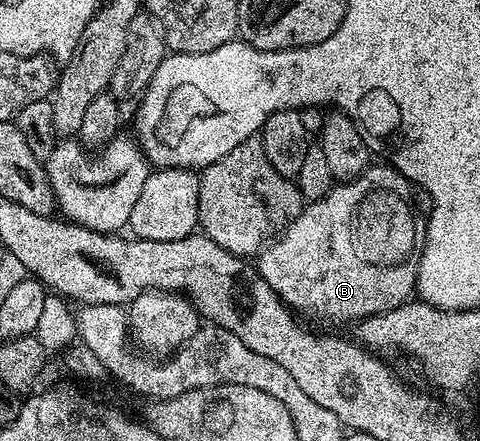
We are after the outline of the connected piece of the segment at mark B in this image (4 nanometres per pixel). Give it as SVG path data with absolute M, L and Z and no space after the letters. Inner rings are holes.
M376 165L368 166L367 170L362 171L359 176L355 179L348 179L346 181L340 182L337 187L337 195L339 191L339 207L331 207L332 200L330 198L317 199L308 202L302 213L293 220L293 222L283 230L283 232L274 241L268 242L267 246L263 248L261 254L257 259L257 266L261 274L263 274L263 280L273 288L273 290L279 294L280 299L287 304L288 307L294 309L296 312L308 311L311 315L324 315L327 319L340 319L341 322L350 324L352 321L358 321L361 319L367 319L371 315L380 315L382 311L392 311L395 307L400 307L401 304L408 302L412 298L413 292L416 290L415 285L415 274L419 268L419 253L421 250L421 227L415 224L415 199L411 196L411 191L413 192L413 184L410 179L406 179L403 174L400 173L396 167L390 165L382 165L383 167L375 167Z

